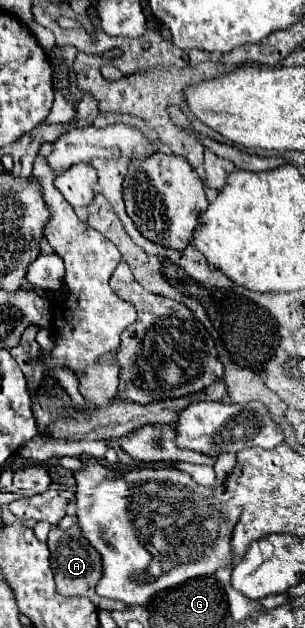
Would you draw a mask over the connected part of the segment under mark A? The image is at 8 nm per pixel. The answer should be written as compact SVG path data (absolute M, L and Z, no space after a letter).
M73 525L69 529L53 527L49 531L47 545L51 549L51 569L55 573L57 593L61 593L65 597L79 597L79 595L89 597L97 609L105 609L105 611L115 611L115 609L125 611L127 609L125 603L113 601L113 599L103 599L95 593L95 585L101 579L101 555L97 555L97 551L93 551L89 541L83 537L79 525Z

